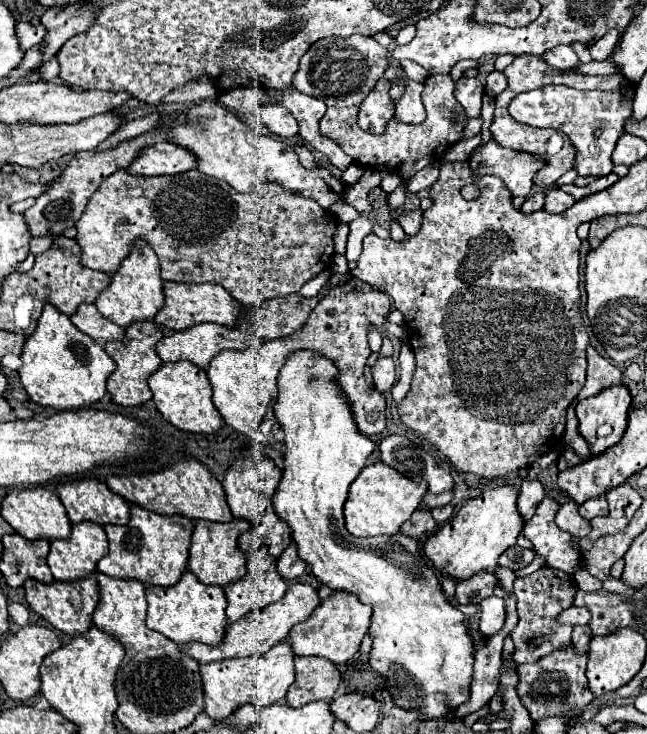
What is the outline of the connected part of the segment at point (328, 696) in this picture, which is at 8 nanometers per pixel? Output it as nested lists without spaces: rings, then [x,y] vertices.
[[[316,656],[296,658],[294,664],[296,680],[288,688],[286,704],[292,708],[300,708],[314,700],[330,702],[340,684],[338,668],[332,662]]]

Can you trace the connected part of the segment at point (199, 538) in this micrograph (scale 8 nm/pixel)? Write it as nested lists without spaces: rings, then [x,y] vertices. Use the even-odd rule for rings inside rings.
[[[234,518],[228,524],[216,524],[216,522],[194,522],[194,534],[192,534],[192,546],[190,546],[190,560],[188,570],[208,586],[226,586],[236,580],[240,580],[246,572],[246,556],[238,550],[238,538],[248,530],[246,520]]]

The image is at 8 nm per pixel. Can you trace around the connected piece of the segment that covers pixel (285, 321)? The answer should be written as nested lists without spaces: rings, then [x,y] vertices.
[[[292,294],[286,298],[272,298],[256,308],[248,308],[240,316],[236,328],[226,328],[226,326],[218,326],[218,324],[198,324],[184,332],[174,332],[172,336],[166,336],[156,344],[156,354],[162,358],[162,362],[188,360],[188,362],[200,366],[202,370],[206,370],[210,360],[222,350],[238,350],[240,352],[250,346],[258,346],[258,344],[274,340],[274,338],[290,336],[292,332],[300,330],[306,324],[306,320],[308,320],[310,312],[314,310],[314,306],[318,304],[318,300],[320,298],[316,298],[316,296],[304,298],[300,294]]]

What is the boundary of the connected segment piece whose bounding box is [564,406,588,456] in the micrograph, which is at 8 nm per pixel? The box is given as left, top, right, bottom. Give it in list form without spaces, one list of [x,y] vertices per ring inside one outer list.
[[[572,406],[568,408],[568,414],[566,414],[566,432],[564,432],[564,444],[566,446],[572,446],[580,456],[586,456],[588,454],[588,442],[578,434],[578,420],[572,412]]]

